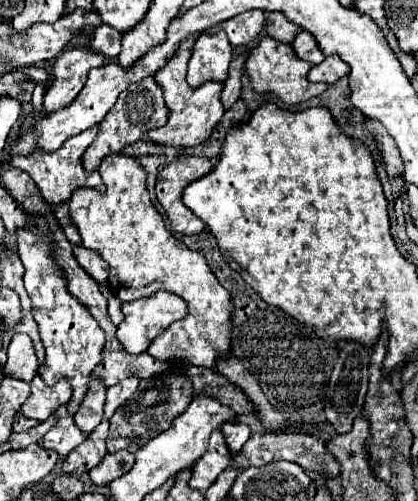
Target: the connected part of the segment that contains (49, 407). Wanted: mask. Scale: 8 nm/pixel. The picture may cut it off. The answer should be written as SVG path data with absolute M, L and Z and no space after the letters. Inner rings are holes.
M36 375L30 383L30 397L22 405L20 413L36 421L46 421L50 413L54 413L60 405L66 405L70 397L72 397L72 389L66 379L58 381L54 387L48 387L42 381L42 377Z

